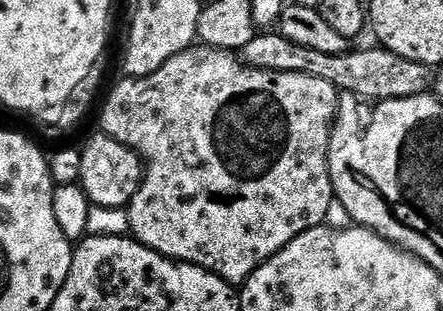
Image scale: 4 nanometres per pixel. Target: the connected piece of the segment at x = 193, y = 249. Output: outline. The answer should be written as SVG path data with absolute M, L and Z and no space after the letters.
M202 43L194 44L173 55L159 70L173 71L173 75L177 75L177 79L173 79L173 87L165 87L165 103L161 103L161 107L169 107L173 115L169 115L169 127L161 131L161 139L157 139L157 143L149 143L149 147L145 147L145 139L141 139L137 148L138 152L145 156L145 170L141 188L133 194L133 200L127 206L129 231L132 238L155 253L166 255L168 259L176 259L178 263L201 267L227 284L243 285L268 259L275 257L287 244L295 241L295 237L299 237L311 227L319 227L325 223L327 209L331 209L335 201L333 182L329 176L329 137L330 128L337 118L338 88L325 79L303 72L246 66L234 52Z

